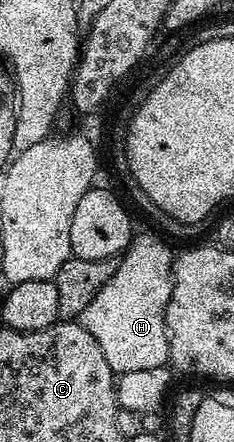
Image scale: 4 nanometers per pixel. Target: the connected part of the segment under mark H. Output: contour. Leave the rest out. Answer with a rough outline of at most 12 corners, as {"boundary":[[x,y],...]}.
{"boundary":[[132,236],[81,323],[112,373],[167,365],[176,254]]}

